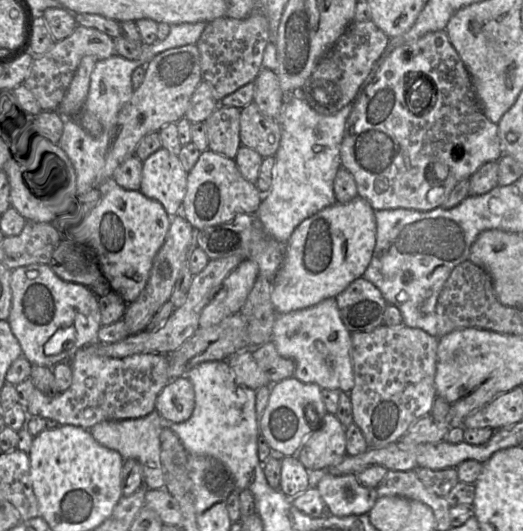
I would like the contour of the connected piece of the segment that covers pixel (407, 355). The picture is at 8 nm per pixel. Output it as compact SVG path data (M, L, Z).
M403 323L397 326L382 324L369 332L352 333L351 342L355 384L349 396L353 420L363 432L369 448L381 448L400 440L415 421L430 414L437 398L435 374L439 338Z

